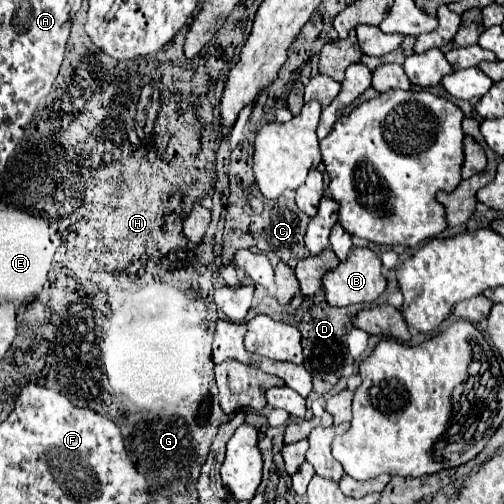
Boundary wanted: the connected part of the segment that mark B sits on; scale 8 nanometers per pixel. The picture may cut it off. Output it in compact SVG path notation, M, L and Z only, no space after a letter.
M352 248L348 260L324 276L324 296L330 306L350 306L362 302L374 302L386 290L386 278L382 276L382 262L370 248Z

